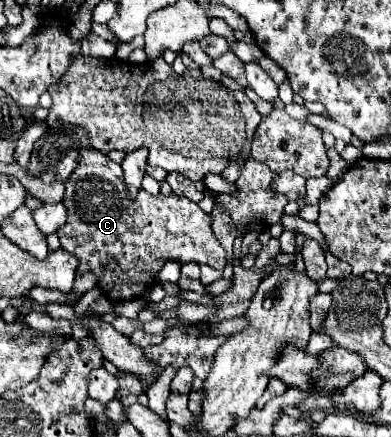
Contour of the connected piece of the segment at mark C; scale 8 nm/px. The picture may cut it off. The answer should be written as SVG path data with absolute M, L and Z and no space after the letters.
M83 147L79 151L79 163L65 183L63 205L69 209L69 219L67 225L57 233L61 247L79 257L79 275L83 275L85 271L95 273L99 287L113 303L123 303L127 299L145 295L157 283L157 275L169 259L175 259L179 263L207 263L213 269L223 269L227 265L225 249L211 231L211 219L205 211L201 211L197 203L179 195L153 197L143 189L139 191L137 199L127 199L121 165L113 163L105 153L95 151L93 147Z

